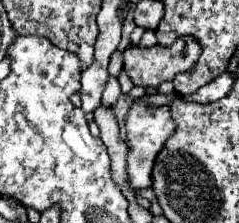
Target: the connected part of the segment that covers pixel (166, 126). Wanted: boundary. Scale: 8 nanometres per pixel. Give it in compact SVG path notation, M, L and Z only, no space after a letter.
M138 98L130 104L126 114L126 144L128 144L128 184L132 190L142 190L152 186L152 168L158 152L164 148L164 142L172 136L176 122L170 114L170 106L150 106L144 98Z

